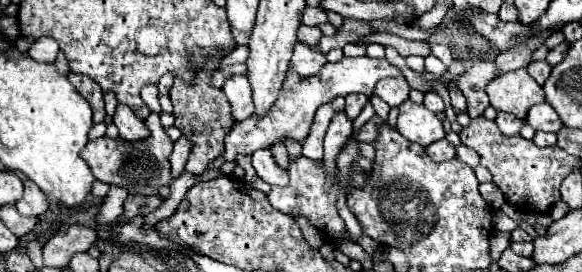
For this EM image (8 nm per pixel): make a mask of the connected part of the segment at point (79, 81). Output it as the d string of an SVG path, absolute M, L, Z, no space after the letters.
M70 73L68 79L70 79L70 83L76 87L76 91L90 103L92 113L94 113L94 123L104 121L106 111L104 111L104 99L102 99L100 85L98 85L96 81L88 79L86 75L76 75L76 73Z

